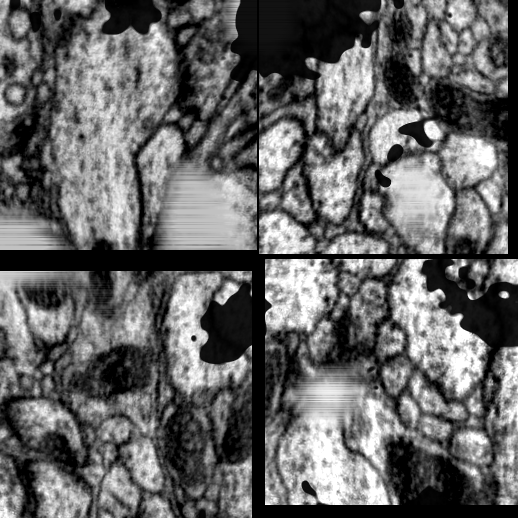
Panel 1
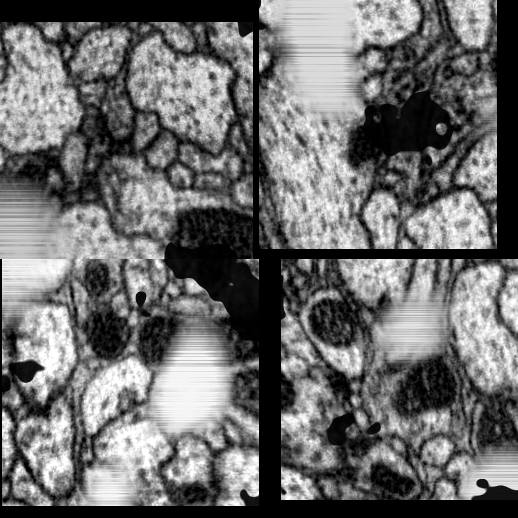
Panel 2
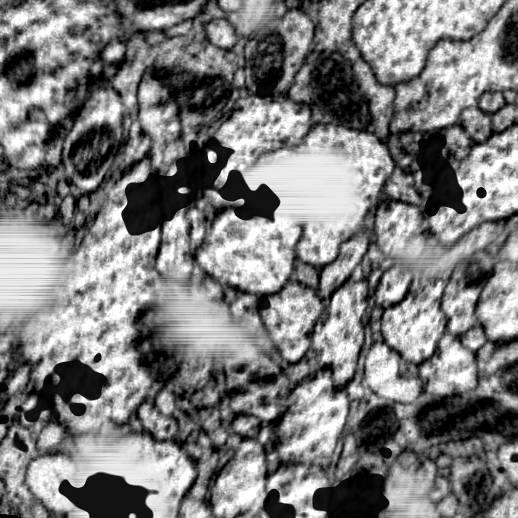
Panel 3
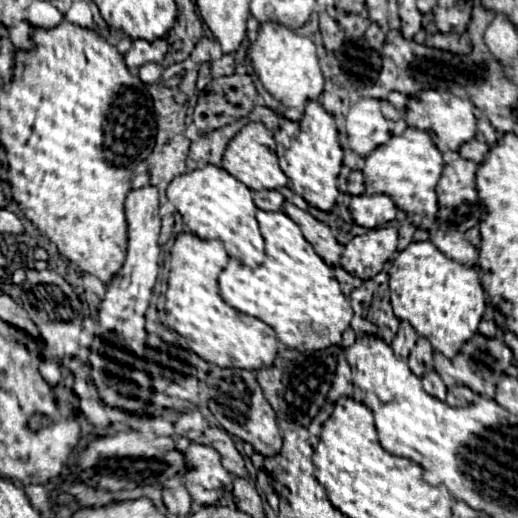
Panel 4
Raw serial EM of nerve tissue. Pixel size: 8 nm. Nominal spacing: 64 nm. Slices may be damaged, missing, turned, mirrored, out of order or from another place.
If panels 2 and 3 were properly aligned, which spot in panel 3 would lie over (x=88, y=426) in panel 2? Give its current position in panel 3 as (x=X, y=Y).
(x=372, y=343)

